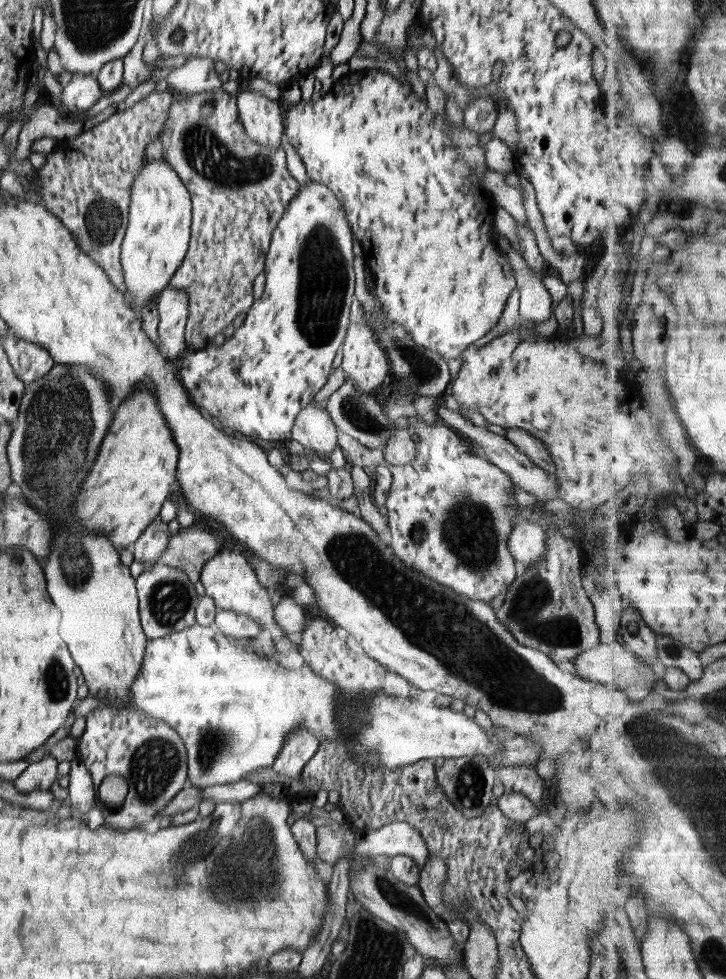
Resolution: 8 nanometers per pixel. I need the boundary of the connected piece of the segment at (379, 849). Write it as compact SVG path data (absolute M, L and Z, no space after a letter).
M396 821L374 829L372 832L358 835L353 852L357 856L372 858L380 854L390 857L406 855L416 861L420 868L430 855L420 831L404 821Z

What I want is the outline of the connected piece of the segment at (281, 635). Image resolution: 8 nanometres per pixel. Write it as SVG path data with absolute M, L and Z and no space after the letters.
M210 520L207 523L206 526L210 527L208 532L218 538L222 548L216 556L203 564L199 580L205 587L205 594L214 600L216 612L232 611L248 616L248 618L259 622L262 630L268 630L271 633L274 651L278 655L285 656L290 652L296 652L297 650L291 640L286 638L283 628L280 628L274 620L275 607L270 598L271 591L260 584L255 570L251 567L249 559L245 555L246 548L236 538L232 538L226 532L226 528L222 524L218 524L216 520Z

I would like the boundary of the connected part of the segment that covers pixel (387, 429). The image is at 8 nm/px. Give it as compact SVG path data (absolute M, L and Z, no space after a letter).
M345 376L345 381L338 390L336 390L324 404L325 409L329 412L332 422L352 438L356 438L360 444L368 448L377 448L384 451L387 440L395 435L398 428L401 428L401 421L393 421L382 409L380 402L376 399L374 393L367 393L357 389L357 386Z

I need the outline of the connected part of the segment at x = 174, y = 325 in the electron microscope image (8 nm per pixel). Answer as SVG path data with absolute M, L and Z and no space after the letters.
M166 287L156 300L160 349L171 360L180 360L187 348L185 328L188 322L189 296L186 291Z

